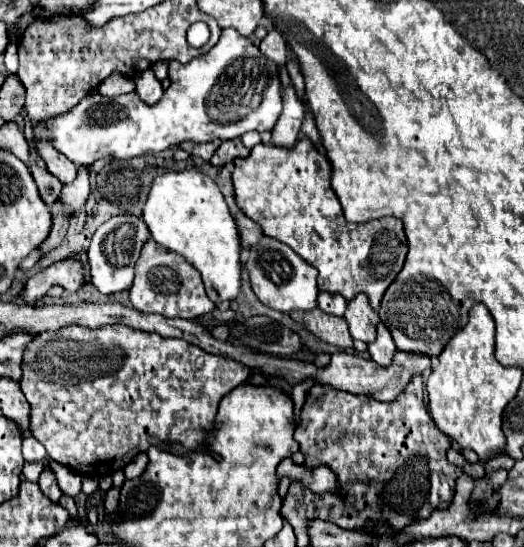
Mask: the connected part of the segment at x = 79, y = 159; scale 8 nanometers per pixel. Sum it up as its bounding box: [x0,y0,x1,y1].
[34,29,282,165]

